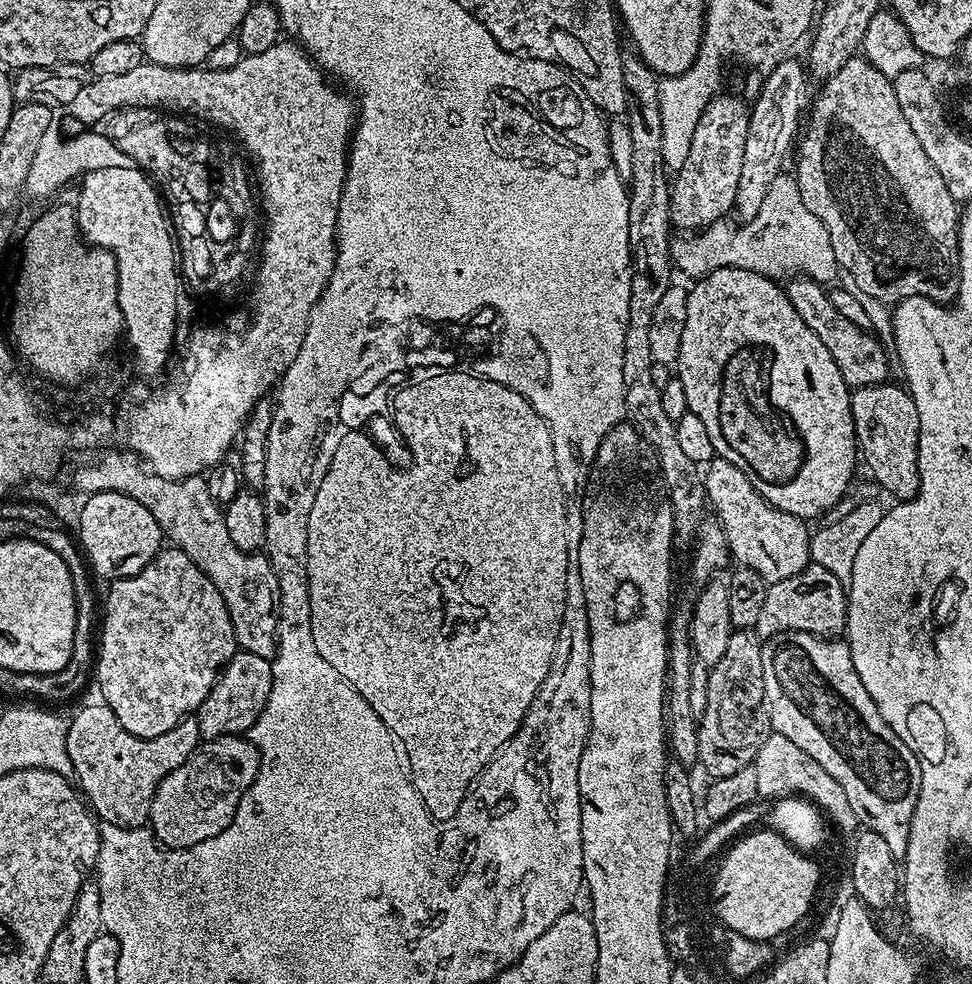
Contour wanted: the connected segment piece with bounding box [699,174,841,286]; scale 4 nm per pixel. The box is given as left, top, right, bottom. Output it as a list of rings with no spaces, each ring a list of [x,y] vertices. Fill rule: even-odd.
[[[781,174],[774,178],[770,194],[766,194],[766,202],[762,202],[762,210],[758,210],[753,220],[741,223],[741,228],[728,223],[711,224],[699,237],[701,246],[708,248],[712,255],[708,260],[709,269],[754,270],[777,282],[799,276],[812,277],[823,286],[841,271],[840,263],[834,258],[834,246],[830,246],[826,226],[806,210],[806,202],[802,202],[802,194],[791,175]]]

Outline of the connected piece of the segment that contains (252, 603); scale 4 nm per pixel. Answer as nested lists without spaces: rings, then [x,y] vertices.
[[[133,451],[129,456],[124,456],[124,460],[120,460],[120,456],[112,456],[112,460],[104,464],[100,480],[104,480],[104,484],[100,484],[101,492],[121,492],[142,502],[142,506],[146,506],[146,510],[154,514],[154,522],[158,522],[158,526],[164,531],[167,543],[171,547],[181,548],[186,558],[190,558],[190,562],[194,562],[194,566],[198,566],[198,570],[202,570],[202,574],[206,574],[206,578],[210,578],[210,582],[218,586],[218,594],[222,594],[222,602],[226,602],[230,622],[234,622],[237,645],[245,652],[258,654],[258,658],[273,660],[276,656],[276,601],[280,598],[276,571],[272,569],[272,561],[263,551],[243,552],[238,550],[238,546],[234,546],[230,534],[226,534],[221,505],[217,504],[214,498],[210,498],[209,481],[204,481],[200,476],[187,476],[185,480],[162,478],[145,467]]]

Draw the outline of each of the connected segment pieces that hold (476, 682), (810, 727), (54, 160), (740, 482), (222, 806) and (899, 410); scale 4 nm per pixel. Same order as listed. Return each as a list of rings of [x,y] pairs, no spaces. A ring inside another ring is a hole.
[[[449,370],[441,376],[426,378],[426,382],[401,388],[400,393],[392,397],[390,408],[393,413],[396,411],[396,428],[404,435],[408,452],[412,455],[412,465],[405,472],[384,457],[383,450],[376,445],[379,443],[367,431],[356,430],[360,432],[348,432],[345,436],[343,433],[337,439],[330,470],[326,470],[326,478],[322,478],[318,494],[314,494],[308,523],[308,593],[314,646],[318,646],[318,654],[322,654],[322,658],[326,658],[326,662],[330,662],[330,666],[334,666],[334,670],[338,670],[338,674],[342,674],[342,678],[366,698],[366,702],[370,702],[378,718],[386,722],[400,741],[404,758],[412,767],[414,790],[418,790],[424,811],[437,822],[454,818],[454,814],[460,812],[472,785],[524,725],[526,714],[552,668],[554,646],[564,617],[568,569],[566,500],[562,478],[558,478],[558,462],[554,462],[554,438],[550,438],[546,422],[536,413],[534,406],[522,398],[522,394],[471,371],[460,371],[464,370]],[[480,400],[513,400],[512,424],[500,416],[488,416],[483,424],[474,414],[474,406]]]
[[[779,632],[776,636],[769,636],[762,644],[762,678],[764,679],[764,706],[768,713],[771,731],[782,734],[782,738],[790,738],[794,746],[806,750],[806,754],[810,754],[810,758],[814,758],[814,762],[818,762],[818,766],[822,766],[822,770],[826,770],[826,774],[830,774],[830,778],[834,778],[834,782],[838,782],[838,786],[846,790],[846,799],[850,801],[850,807],[854,809],[857,821],[879,837],[883,837],[895,857],[903,857],[910,838],[910,822],[914,818],[914,806],[918,802],[920,759],[912,753],[910,746],[906,746],[906,742],[902,742],[898,734],[894,734],[894,730],[890,730],[890,726],[886,726],[886,718],[878,714],[878,706],[874,698],[870,698],[866,686],[862,686],[862,678],[858,678],[858,670],[854,670],[854,658],[850,658],[847,639],[825,638],[805,632]]]
[[[53,119],[49,123],[48,133],[44,136],[46,144],[36,152],[35,167],[31,172],[31,196],[43,198],[42,196],[66,185],[70,180],[86,175],[90,171],[100,168],[121,167],[130,168],[135,166],[133,159],[116,146],[104,135],[95,130],[88,130],[65,138],[60,121]]]
[[[713,456],[702,473],[707,503],[711,511],[712,508],[716,511],[714,516],[724,527],[731,559],[739,567],[758,570],[769,584],[776,584],[782,578],[794,578],[794,574],[808,567],[810,528],[805,521],[766,502],[766,498],[754,490],[750,478],[746,478],[734,462],[726,462],[726,458]]]
[[[243,735],[220,736],[216,740],[204,740],[196,751],[189,754],[188,760],[182,762],[182,766],[178,766],[178,770],[171,772],[158,786],[150,817],[153,836],[165,848],[189,848],[206,842],[206,838],[214,838],[222,834],[222,830],[230,826],[242,794],[254,782],[259,765],[260,751]]]
[[[885,382],[876,385],[867,385],[852,392],[852,417],[856,431],[856,446],[862,457],[862,464],[868,467],[868,476],[876,481],[885,493],[896,496],[897,501],[912,500],[920,488],[918,474],[918,434],[920,433],[920,419],[918,406],[914,406],[914,398],[909,394],[907,387],[899,383]]]

